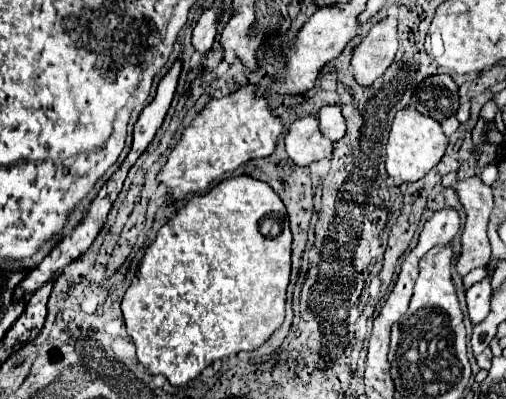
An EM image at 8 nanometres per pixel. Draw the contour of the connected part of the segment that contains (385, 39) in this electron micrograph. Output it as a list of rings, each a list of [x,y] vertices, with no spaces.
[[[386,17],[368,31],[368,35],[360,41],[360,45],[352,53],[352,73],[356,81],[360,85],[372,85],[390,67],[390,63],[396,57],[396,51],[398,51],[398,21],[394,17]]]

